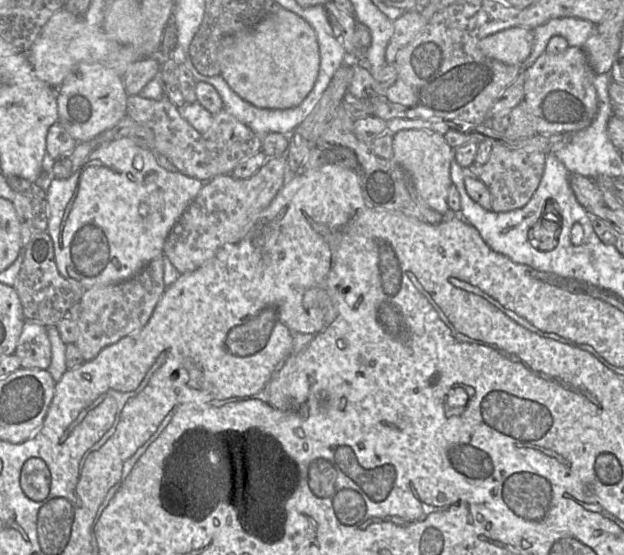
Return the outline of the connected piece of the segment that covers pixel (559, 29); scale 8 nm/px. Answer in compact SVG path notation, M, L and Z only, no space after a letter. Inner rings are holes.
M564 17L552 19L536 27L533 30L534 40L530 56L522 65L528 67L544 54L547 44L553 36L562 36L570 47L583 49L588 38L596 33L596 26L588 20Z

